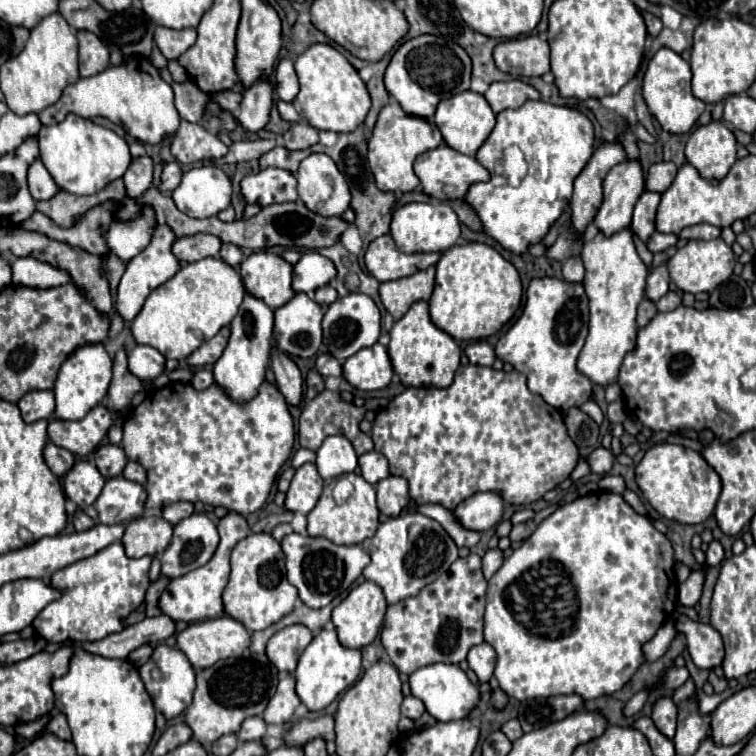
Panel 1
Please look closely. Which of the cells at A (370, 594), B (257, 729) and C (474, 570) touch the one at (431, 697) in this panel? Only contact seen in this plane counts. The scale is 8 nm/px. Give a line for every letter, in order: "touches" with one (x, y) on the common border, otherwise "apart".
A: apart
B: apart
C: touches (432, 663)

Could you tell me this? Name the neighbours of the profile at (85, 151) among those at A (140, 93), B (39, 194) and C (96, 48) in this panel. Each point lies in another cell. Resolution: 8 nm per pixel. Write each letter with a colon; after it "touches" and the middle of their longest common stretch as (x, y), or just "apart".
A: touches (66, 117)
B: touches (50, 173)
C: apart

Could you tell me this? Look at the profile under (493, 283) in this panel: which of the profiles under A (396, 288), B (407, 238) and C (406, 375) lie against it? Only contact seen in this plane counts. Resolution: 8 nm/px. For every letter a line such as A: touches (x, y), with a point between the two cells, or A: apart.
A: touches (434, 283)
B: touches (450, 247)
C: touches (438, 326)

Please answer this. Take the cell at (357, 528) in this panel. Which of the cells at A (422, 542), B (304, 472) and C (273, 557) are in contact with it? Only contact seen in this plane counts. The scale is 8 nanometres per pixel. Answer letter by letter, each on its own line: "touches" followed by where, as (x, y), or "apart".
A: touches (375, 531)
B: touches (318, 497)
C: apart

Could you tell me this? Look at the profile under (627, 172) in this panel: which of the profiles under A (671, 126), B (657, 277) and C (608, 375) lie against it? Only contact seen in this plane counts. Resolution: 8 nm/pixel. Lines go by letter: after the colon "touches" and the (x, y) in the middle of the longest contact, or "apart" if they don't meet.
A: apart
B: apart
C: touches (613, 232)

